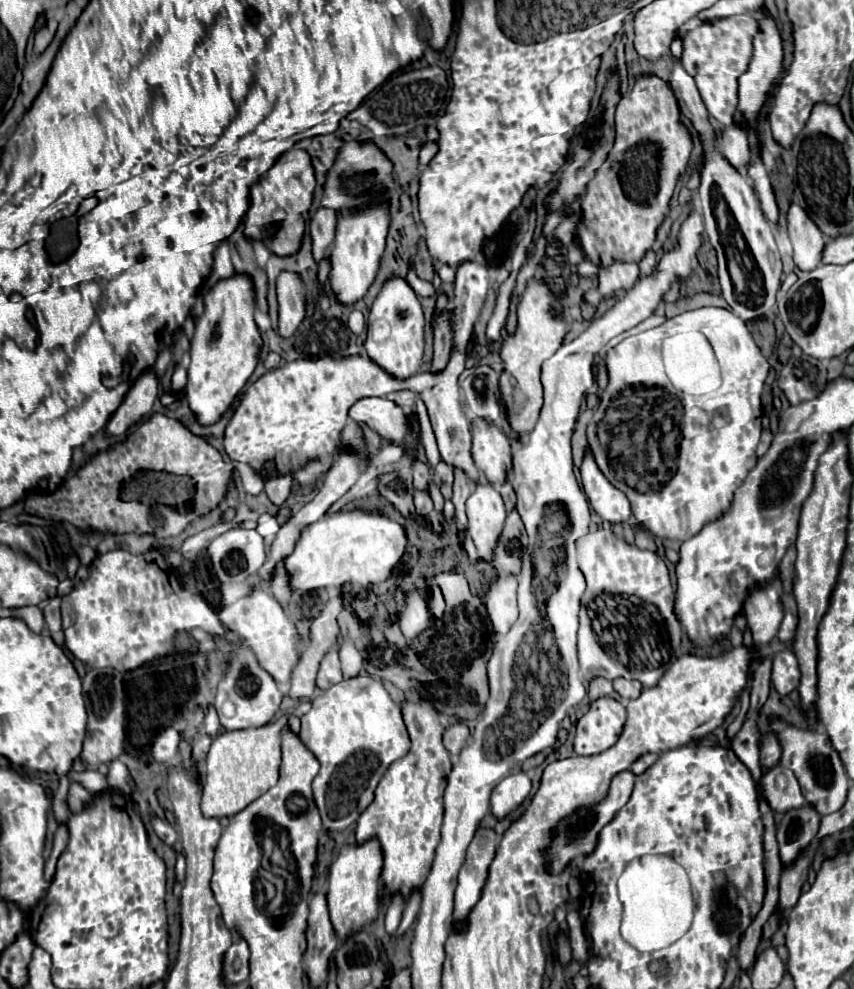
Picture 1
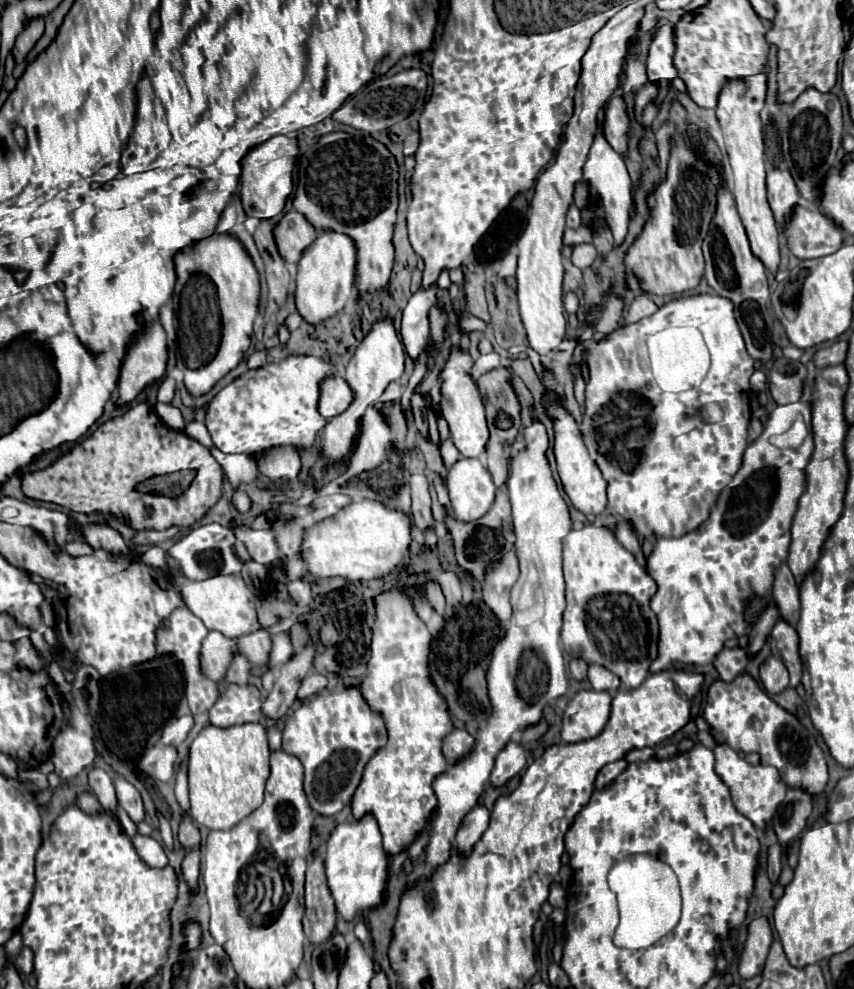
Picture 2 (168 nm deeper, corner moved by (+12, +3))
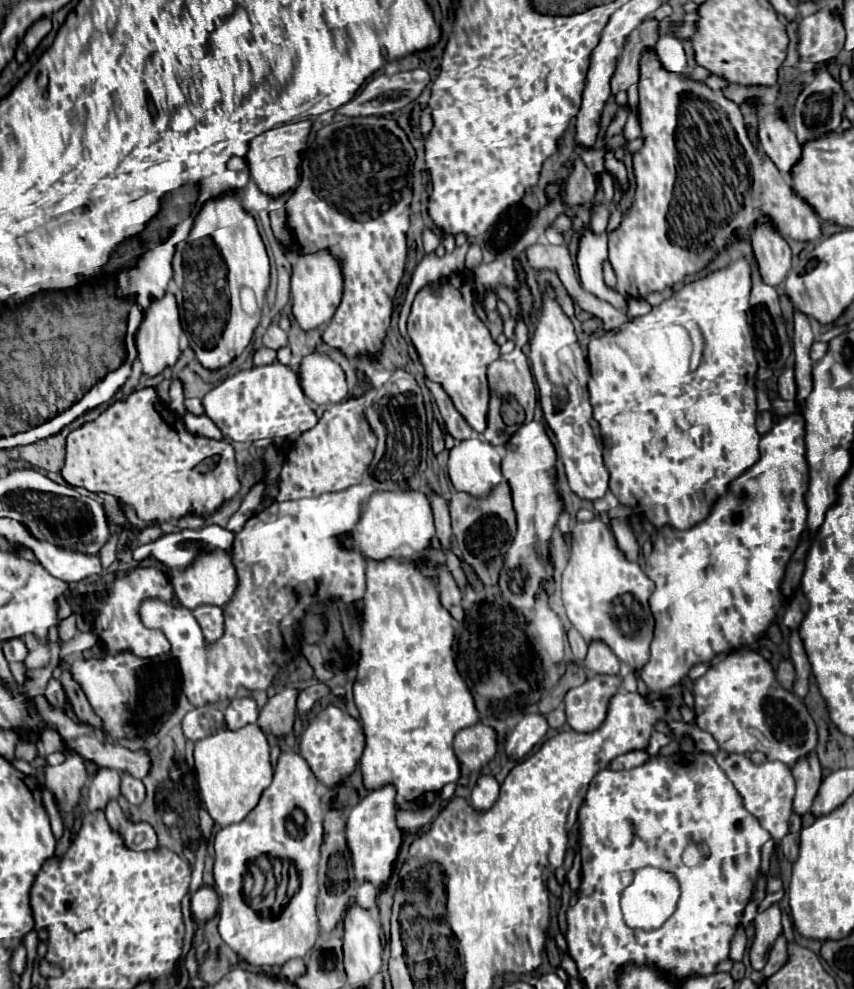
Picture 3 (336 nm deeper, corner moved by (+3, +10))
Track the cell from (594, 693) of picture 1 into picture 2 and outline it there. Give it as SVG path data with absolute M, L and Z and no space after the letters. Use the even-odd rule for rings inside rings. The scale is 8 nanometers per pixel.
M570 660L570 672L576 680L586 680L586 674L588 674L588 664L584 660Z

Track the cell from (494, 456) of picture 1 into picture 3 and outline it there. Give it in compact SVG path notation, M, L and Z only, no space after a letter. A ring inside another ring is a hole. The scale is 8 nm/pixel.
M461 271L461 281L439 281L425 285L413 305L407 319L409 341L415 345L419 361L425 369L425 377L439 383L451 397L455 409L465 417L465 421L479 433L487 425L487 405L489 387L485 371L501 353L499 345L493 341L489 329L475 313L475 285L473 273Z

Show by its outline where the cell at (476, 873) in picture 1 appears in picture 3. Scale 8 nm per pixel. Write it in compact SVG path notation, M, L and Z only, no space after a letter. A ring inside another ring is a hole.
M481 775L471 793L471 805L477 811L487 811L499 797L499 783L493 775Z

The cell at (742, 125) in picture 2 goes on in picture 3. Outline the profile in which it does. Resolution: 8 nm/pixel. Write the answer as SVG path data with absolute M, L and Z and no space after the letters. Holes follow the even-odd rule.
M761 217L753 229L753 255L759 265L761 279L777 287L791 269L791 249L767 217Z

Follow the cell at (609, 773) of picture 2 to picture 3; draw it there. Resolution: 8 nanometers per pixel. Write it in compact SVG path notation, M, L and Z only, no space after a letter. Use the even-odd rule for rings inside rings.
M629 751L629 753L619 755L617 759L613 759L609 767L615 769L615 771L619 771L619 769L633 769L637 765L643 765L647 759L649 759L647 751Z

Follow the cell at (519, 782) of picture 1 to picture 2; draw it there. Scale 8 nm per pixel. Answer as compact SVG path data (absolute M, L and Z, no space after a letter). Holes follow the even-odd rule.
M508 742L508 746L496 756L496 764L490 776L490 786L502 788L508 780L512 780L526 766L524 748L516 742Z

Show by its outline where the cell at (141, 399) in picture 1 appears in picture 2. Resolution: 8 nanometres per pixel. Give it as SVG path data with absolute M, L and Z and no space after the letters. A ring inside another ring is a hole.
M154 322L136 334L120 370L120 396L116 406L128 406L146 386L150 386L150 382L160 380L166 370L166 358L166 332L160 322Z

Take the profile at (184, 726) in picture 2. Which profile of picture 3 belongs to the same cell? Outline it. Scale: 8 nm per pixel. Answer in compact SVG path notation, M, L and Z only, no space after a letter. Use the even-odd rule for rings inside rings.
M207 705L207 707L197 707L189 711L181 725L187 739L199 741L201 737L219 733L225 727L225 717L223 717L223 711Z

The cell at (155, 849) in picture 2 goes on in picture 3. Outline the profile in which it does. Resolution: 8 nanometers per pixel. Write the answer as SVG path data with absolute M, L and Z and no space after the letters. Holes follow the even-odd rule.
M109 801L105 809L105 817L111 825L111 829L123 837L123 843L127 849L133 851L147 851L157 847L157 835L153 827L145 821L133 821L129 819L117 801Z

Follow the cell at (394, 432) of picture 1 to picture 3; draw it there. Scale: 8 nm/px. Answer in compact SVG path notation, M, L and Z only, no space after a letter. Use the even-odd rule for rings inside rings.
M325 353L303 357L297 375L301 377L301 389L305 389L305 395L317 405L333 405L349 395L343 369Z

